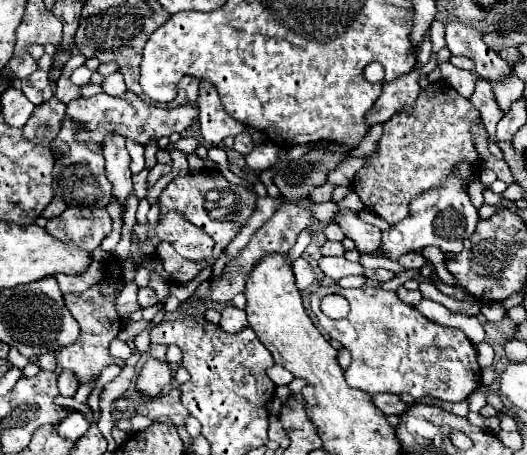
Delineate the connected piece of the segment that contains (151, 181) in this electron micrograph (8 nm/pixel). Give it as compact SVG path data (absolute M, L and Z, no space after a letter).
M157 163L148 173L148 192L162 176L171 172L171 169L171 165Z

